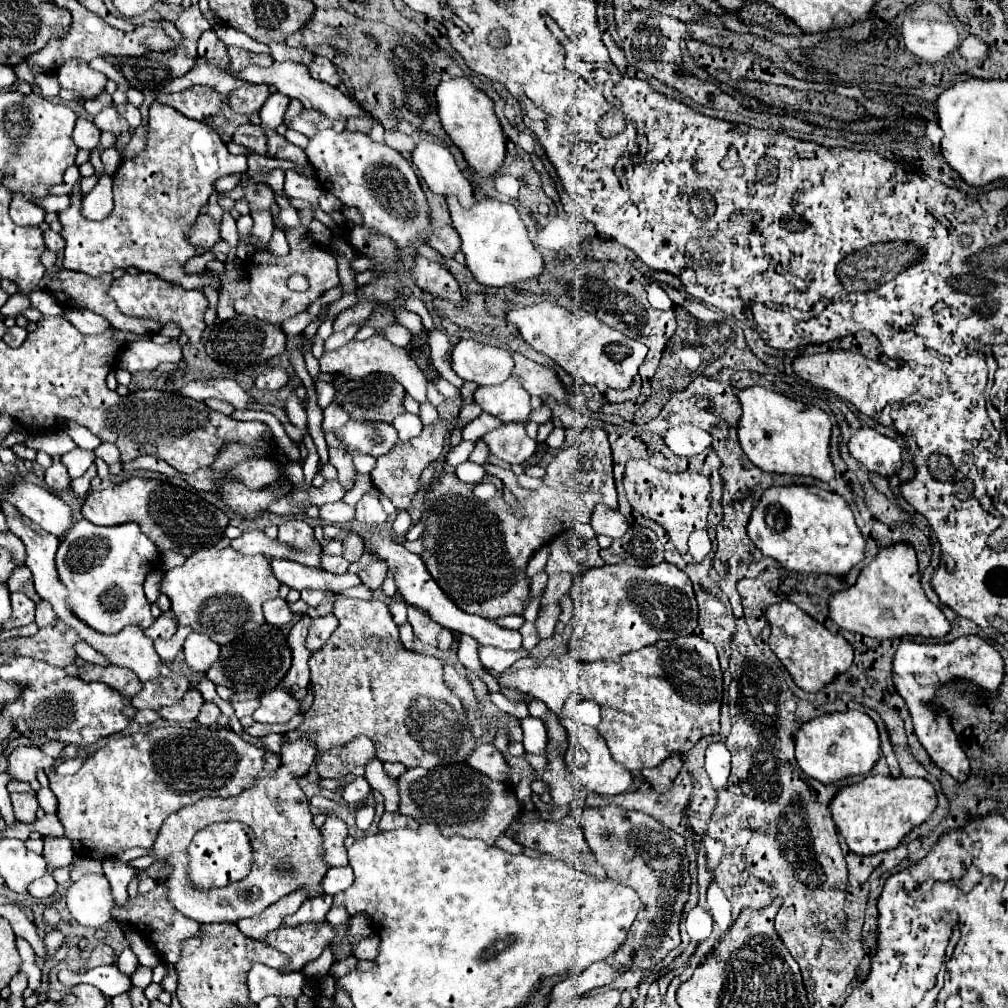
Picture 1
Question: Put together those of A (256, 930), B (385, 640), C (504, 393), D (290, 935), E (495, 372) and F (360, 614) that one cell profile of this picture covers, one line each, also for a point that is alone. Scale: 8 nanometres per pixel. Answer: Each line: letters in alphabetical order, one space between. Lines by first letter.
A
B F
C
D
E

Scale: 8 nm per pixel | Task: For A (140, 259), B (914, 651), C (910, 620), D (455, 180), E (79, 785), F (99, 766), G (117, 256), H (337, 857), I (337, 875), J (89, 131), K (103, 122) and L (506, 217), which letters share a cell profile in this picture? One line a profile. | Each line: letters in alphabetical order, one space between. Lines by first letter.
A G
B
C
D
E F
H
I
J
K
L

